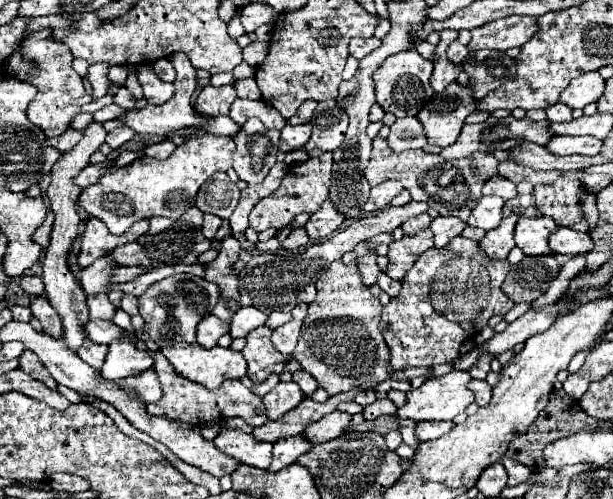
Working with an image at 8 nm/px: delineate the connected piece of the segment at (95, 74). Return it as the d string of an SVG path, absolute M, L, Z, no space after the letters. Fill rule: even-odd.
M93 64L93 66L89 66L87 76L89 76L89 82L93 86L93 98L101 98L105 94L107 86L111 84L107 80L107 68L109 68L107 64Z

